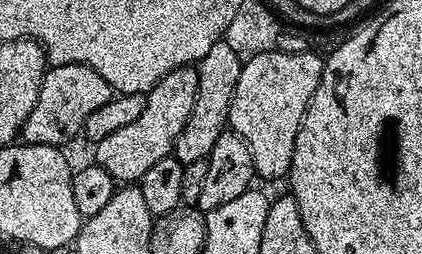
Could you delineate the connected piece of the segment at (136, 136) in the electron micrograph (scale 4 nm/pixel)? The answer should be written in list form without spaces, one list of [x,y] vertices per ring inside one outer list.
[[[194,65],[170,70],[147,93],[145,112],[141,112],[133,124],[125,124],[125,128],[117,128],[117,132],[94,143],[94,165],[105,168],[116,183],[135,184],[145,176],[145,172],[149,172],[149,168],[153,168],[153,164],[157,164],[157,160],[172,157],[177,136],[181,136],[181,128],[185,128],[185,120],[189,120],[189,112],[193,112],[198,83],[199,72]]]

